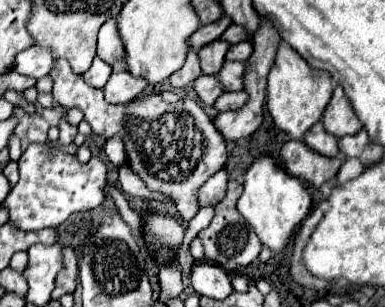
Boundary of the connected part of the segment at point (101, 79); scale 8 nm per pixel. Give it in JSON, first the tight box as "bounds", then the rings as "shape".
{"bounds":[83,57,111,87],"shape":[[[95,57],[93,65],[83,73],[85,83],[91,87],[105,87],[109,77],[111,77],[111,65],[103,63],[99,57]]]}

